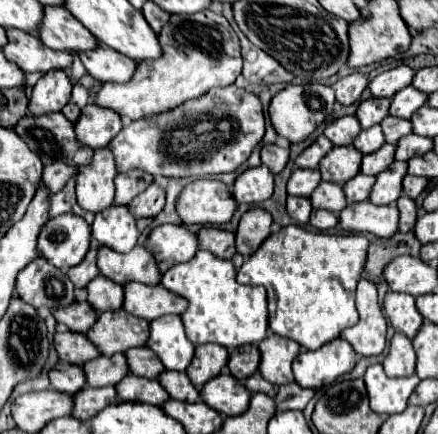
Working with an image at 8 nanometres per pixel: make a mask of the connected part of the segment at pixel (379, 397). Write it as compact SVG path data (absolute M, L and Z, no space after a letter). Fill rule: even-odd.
M370 365L364 375L370 407L374 413L384 413L384 415L394 415L402 413L408 405L408 397L418 385L418 377L402 377L402 379L392 379L386 377L382 365Z

